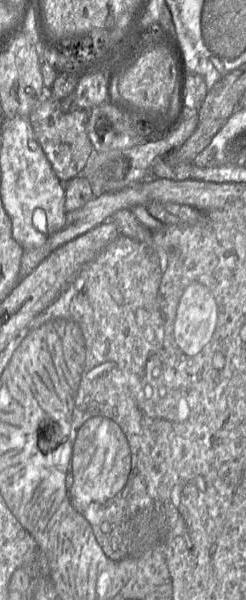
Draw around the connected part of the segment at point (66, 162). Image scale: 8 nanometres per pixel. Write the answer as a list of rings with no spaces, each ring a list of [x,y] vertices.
[[[49,96],[43,98],[32,110],[29,121],[53,172],[61,182],[68,182],[78,176],[94,152],[93,145],[86,131],[88,114],[77,109],[63,113],[60,102]]]

